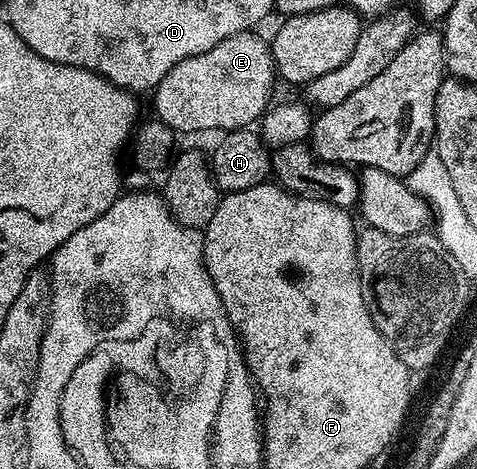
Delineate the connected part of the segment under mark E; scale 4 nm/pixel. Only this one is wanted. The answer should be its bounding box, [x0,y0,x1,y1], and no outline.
[154,32,277,136]

